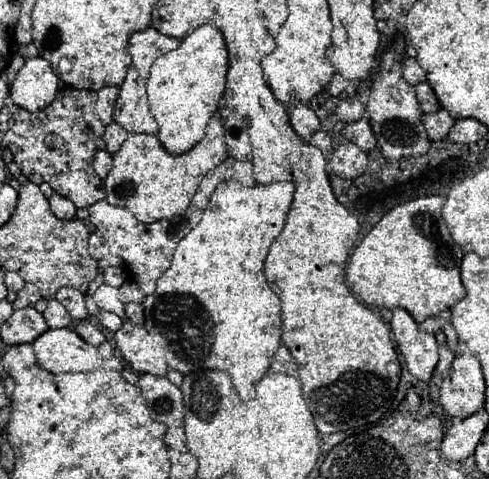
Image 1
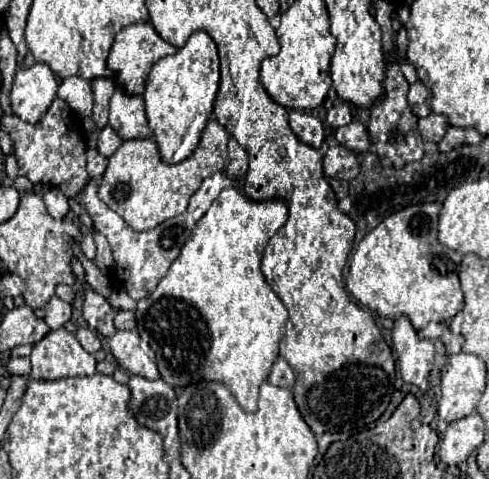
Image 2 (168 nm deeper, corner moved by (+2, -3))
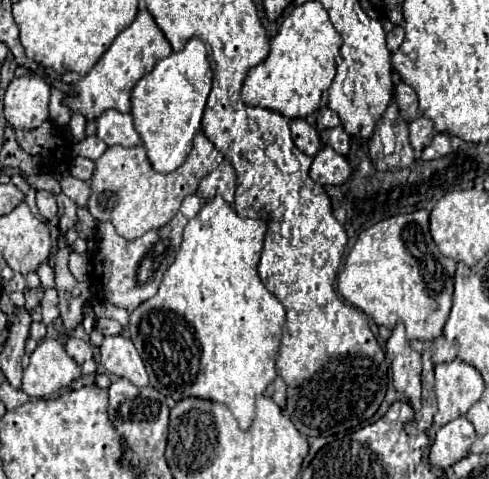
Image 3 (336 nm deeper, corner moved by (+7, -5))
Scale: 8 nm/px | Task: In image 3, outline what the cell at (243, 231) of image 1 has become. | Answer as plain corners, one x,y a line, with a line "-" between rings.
216,195
212,201
208,201
200,213
188,221
188,225
184,227
184,241
176,253
176,259
174,263
168,267
168,271
164,273
162,277
162,283
160,283
160,289
154,297
150,297
148,301
144,301
142,305
138,305
132,313
130,313
130,325
128,325
128,333
130,333
130,339
134,341
136,345
136,351
140,351
140,357
144,359
144,365
146,365
146,371
150,375
150,385
156,387
156,391
160,391
162,395
166,397
172,397
174,401
180,401
184,397
202,397
202,399
212,399
212,401
218,401
218,403
224,403
232,413
234,417
238,419
240,423
240,429
248,429
256,417
256,411
254,411
254,401
260,393
266,391
268,383
276,377
276,353
278,353
278,345
280,345
280,335
282,335
282,327
284,327
284,321
286,321
286,313
284,313
284,307
282,303
264,287
264,283
260,281
258,277
258,259
260,259
260,251
262,251
262,243
264,243
264,237
266,237
266,231
268,231
268,223
264,219
244,219
244,217
238,217
236,209
232,205
228,205
220,195

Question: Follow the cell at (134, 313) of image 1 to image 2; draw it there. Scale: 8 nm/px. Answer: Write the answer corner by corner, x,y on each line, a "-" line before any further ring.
117,311
115,315
115,327
117,329
135,329
135,315
133,311

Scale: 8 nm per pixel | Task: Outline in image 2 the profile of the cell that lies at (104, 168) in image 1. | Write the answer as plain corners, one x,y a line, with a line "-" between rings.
87,149
87,173
91,179
99,181
107,169
107,159
97,149

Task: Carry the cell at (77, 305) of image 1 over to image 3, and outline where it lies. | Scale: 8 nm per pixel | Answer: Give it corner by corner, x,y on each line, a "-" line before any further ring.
42,263
36,273
38,273
40,281
42,281
42,287
46,287
46,289
54,289
56,287
56,283
54,283
54,269
48,263

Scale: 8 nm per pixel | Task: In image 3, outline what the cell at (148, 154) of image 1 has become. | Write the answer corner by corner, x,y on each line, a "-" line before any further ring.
198,131
194,137
194,147
184,165
168,175
152,169
144,147
108,147
106,153
96,161
96,171
90,179
92,195
88,199
88,211
100,221
110,221
118,235
126,239
136,239
152,229
166,225
180,209
182,199
198,189
202,177
214,171
222,163
224,155
214,147
214,143

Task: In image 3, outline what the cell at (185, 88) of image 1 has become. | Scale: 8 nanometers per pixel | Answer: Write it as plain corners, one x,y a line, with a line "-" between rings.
192,37
182,51
160,59
132,89
134,127
140,133
148,159
158,173
170,173
186,161
192,149
192,139
200,129
210,87
212,69
206,57
206,47
198,37

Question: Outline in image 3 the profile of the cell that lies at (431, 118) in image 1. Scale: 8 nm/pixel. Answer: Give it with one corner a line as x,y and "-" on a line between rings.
420,117
410,123
410,143
414,149
422,151
434,137
434,123
426,117

